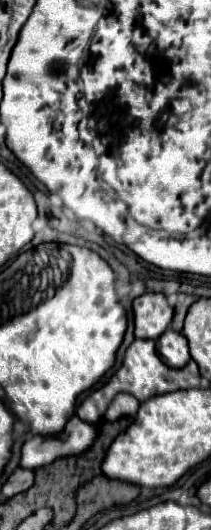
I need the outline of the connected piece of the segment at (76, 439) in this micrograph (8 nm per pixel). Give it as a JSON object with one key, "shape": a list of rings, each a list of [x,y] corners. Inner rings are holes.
{"shape":[[[72,416],[62,434],[56,436],[32,436],[20,448],[20,466],[38,468],[54,462],[60,456],[82,454],[94,442],[96,430],[92,424]]]}

